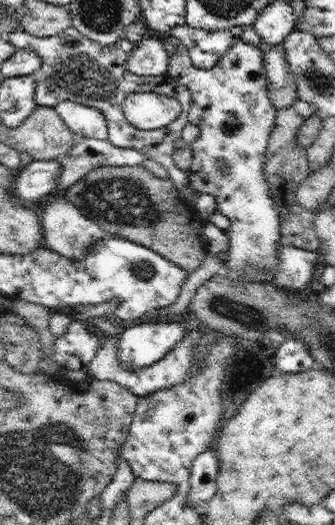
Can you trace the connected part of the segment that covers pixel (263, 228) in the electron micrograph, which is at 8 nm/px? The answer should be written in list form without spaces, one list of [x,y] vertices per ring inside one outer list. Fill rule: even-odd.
[[[236,37],[233,47],[227,55],[210,69],[193,66],[187,47],[179,44],[175,54],[168,60],[167,74],[178,83],[181,83],[191,93],[193,102],[189,109],[188,122],[195,124],[201,130],[197,139],[191,143],[192,161],[188,171],[190,187],[198,194],[210,194],[216,198],[218,210],[230,220],[227,230],[229,237],[229,279],[249,283],[249,276],[243,268],[247,265],[265,268],[265,271],[275,271],[279,267],[277,249],[281,245],[281,219],[275,201],[272,201],[267,177],[264,175],[266,161],[266,148],[271,131],[278,113],[268,95],[267,77],[264,67],[263,52],[261,48],[247,44]],[[219,161],[229,164],[228,172],[219,169]]]

